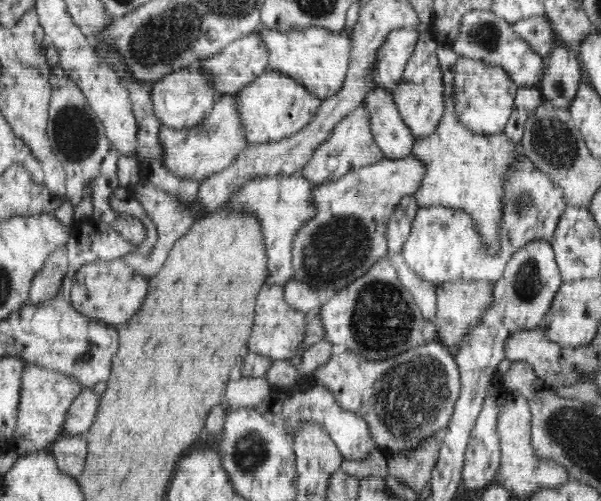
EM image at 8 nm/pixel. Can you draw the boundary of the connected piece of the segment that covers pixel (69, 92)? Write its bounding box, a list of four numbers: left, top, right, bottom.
[47,63,148,245]

